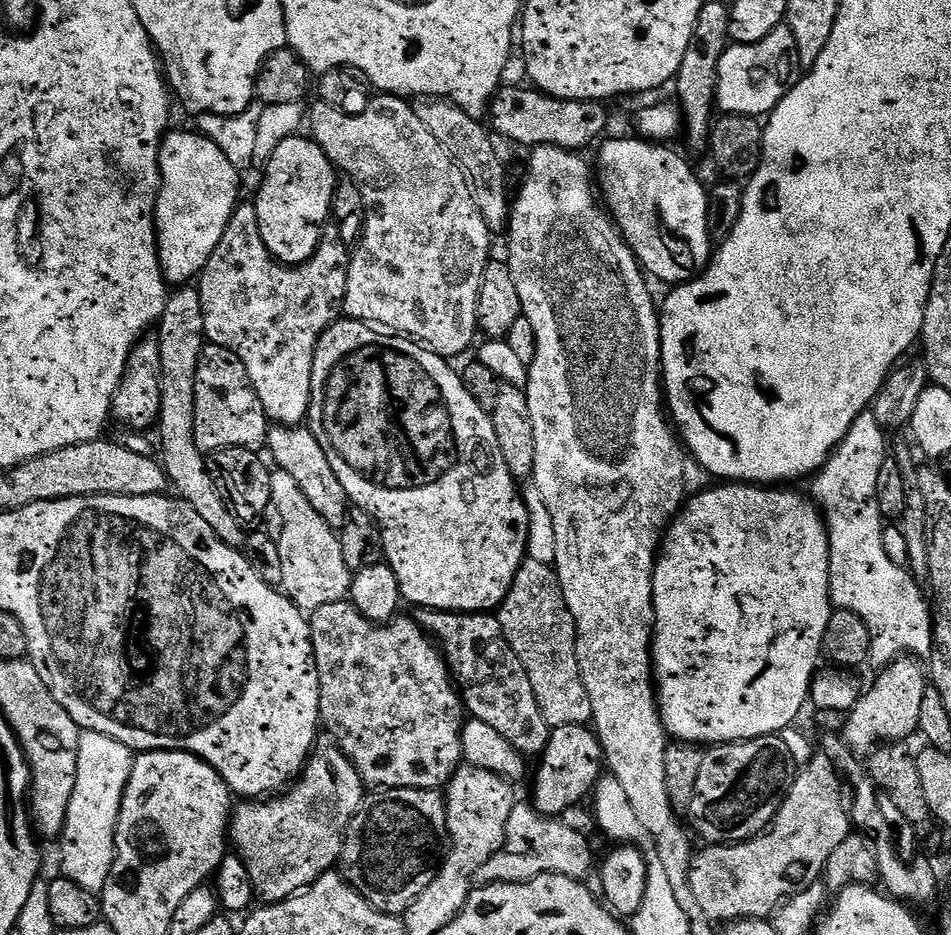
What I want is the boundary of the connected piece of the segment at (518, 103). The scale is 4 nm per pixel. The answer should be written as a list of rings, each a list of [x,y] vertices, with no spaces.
[[[504,86],[492,97],[490,128],[497,137],[505,136],[506,139],[521,144],[525,150],[554,146],[580,154],[585,151],[583,148],[590,147],[592,143],[595,145],[605,135],[603,132],[608,128],[608,112],[603,103],[594,100],[559,100],[535,87],[527,87]]]

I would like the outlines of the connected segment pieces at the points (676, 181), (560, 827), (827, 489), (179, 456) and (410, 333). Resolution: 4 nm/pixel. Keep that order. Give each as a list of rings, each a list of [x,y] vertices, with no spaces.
[[[605,139],[599,145],[598,180],[604,183],[602,196],[607,211],[649,277],[657,276],[668,286],[686,284],[708,267],[714,255],[714,241],[708,229],[709,189],[706,184],[704,188],[683,158],[668,148],[672,146],[635,139]]]
[[[517,802],[510,810],[510,818],[506,822],[506,834],[504,835],[504,844],[486,862],[478,873],[478,880],[481,885],[485,884],[524,884],[527,880],[538,878],[542,874],[562,874],[570,877],[571,880],[587,881],[588,875],[593,875],[594,864],[592,868],[592,848],[588,845],[588,840],[576,828],[571,828],[560,818],[543,816],[537,812],[531,803]]]
[[[866,411],[856,419],[852,424],[852,429],[846,434],[846,438],[842,440],[839,447],[829,457],[827,463],[823,468],[816,473],[814,479],[811,481],[812,492],[810,496],[818,505],[825,524],[828,526],[828,545],[830,546],[830,594],[832,595],[832,603],[841,612],[853,612],[858,614],[858,618],[862,618],[862,622],[866,622],[866,626],[872,635],[872,654],[870,657],[871,663],[879,666],[887,666],[897,658],[905,654],[915,654],[917,657],[924,658],[931,653],[932,650],[932,621],[933,617],[930,615],[930,604],[924,596],[920,593],[921,585],[918,583],[915,576],[912,575],[908,568],[899,568],[899,566],[892,561],[890,554],[886,554],[886,546],[884,545],[884,538],[886,535],[886,521],[884,515],[878,510],[878,474],[882,471],[882,462],[889,459],[890,444],[888,448],[888,440],[886,437],[886,429],[876,421],[876,416],[872,411]]]
[[[180,286],[169,295],[164,313],[158,321],[158,339],[160,341],[160,389],[162,406],[160,407],[160,453],[158,459],[164,465],[171,487],[176,488],[175,495],[190,505],[197,514],[222,538],[224,544],[244,550],[248,544],[249,533],[230,514],[230,506],[218,494],[214,478],[210,478],[208,456],[198,446],[194,438],[194,386],[198,378],[198,362],[206,343],[204,331],[206,322],[202,322],[202,298],[199,287]]]
[[[377,95],[375,98],[369,99],[365,108],[359,110],[345,110],[323,102],[316,102],[316,105],[310,108],[310,128],[311,124],[311,139],[315,140],[318,146],[322,146],[326,158],[330,158],[330,162],[335,164],[343,175],[345,172],[348,175],[345,177],[351,178],[361,189],[367,190],[369,188],[372,191],[363,193],[366,205],[366,219],[362,224],[364,237],[361,238],[360,245],[354,248],[350,256],[348,285],[346,286],[346,298],[342,309],[343,315],[349,320],[363,320],[365,324],[403,334],[435,350],[439,356],[453,358],[452,356],[462,355],[472,343],[474,343],[473,345],[477,343],[476,336],[478,337],[480,326],[478,302],[482,290],[482,278],[486,274],[486,266],[490,262],[491,256],[488,255],[492,252],[492,241],[494,241],[494,235],[487,228],[486,218],[483,217],[482,211],[476,205],[475,194],[467,176],[464,175],[463,169],[444,149],[442,142],[438,142],[438,138],[434,138],[434,134],[430,134],[430,130],[426,130],[426,126],[422,126],[422,118],[418,118],[415,107],[407,99],[398,96]]]

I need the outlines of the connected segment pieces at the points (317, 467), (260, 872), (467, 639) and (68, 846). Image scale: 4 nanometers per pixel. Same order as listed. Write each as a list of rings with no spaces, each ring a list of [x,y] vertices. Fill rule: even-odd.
[[[272,426],[268,429],[267,451],[272,451],[276,459],[275,467],[281,472],[290,474],[298,486],[302,486],[302,494],[310,501],[310,506],[326,518],[326,522],[334,529],[339,529],[348,519],[350,501],[346,490],[342,490],[342,482],[338,482],[338,474],[334,474],[334,466],[330,466],[330,458],[326,458],[326,450],[314,438],[311,428],[307,426]]]
[[[334,742],[317,743],[312,755],[304,763],[304,771],[287,790],[271,798],[248,798],[235,805],[230,817],[230,844],[235,855],[250,870],[256,896],[264,904],[277,904],[289,900],[297,892],[312,887],[323,872],[331,872],[337,867],[340,852],[344,848],[344,835],[350,822],[366,804],[366,785],[358,770],[346,758],[346,754]]]
[[[425,608],[419,615],[420,627],[439,644],[448,662],[448,670],[458,685],[465,709],[475,719],[486,722],[486,726],[494,726],[494,730],[498,730],[498,734],[502,734],[502,738],[506,738],[506,742],[524,753],[525,757],[539,757],[548,744],[552,729],[546,718],[542,718],[542,710],[538,706],[538,698],[534,698],[534,686],[530,686],[530,674],[526,674],[526,666],[522,666],[510,642],[506,642],[499,615],[487,612],[439,612],[433,608]]]
[[[81,731],[78,742],[78,778],[74,782],[74,798],[66,814],[64,830],[59,837],[60,869],[68,880],[86,886],[97,894],[104,891],[112,863],[116,857],[116,827],[122,798],[130,782],[134,753],[122,742],[106,734]]]

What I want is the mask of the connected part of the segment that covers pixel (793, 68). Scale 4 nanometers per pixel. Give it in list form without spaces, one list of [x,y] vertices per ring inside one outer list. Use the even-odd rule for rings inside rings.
[[[787,26],[775,28],[762,42],[733,43],[722,54],[720,63],[716,92],[719,111],[733,116],[767,117],[788,93],[798,72],[799,59],[796,39]]]

